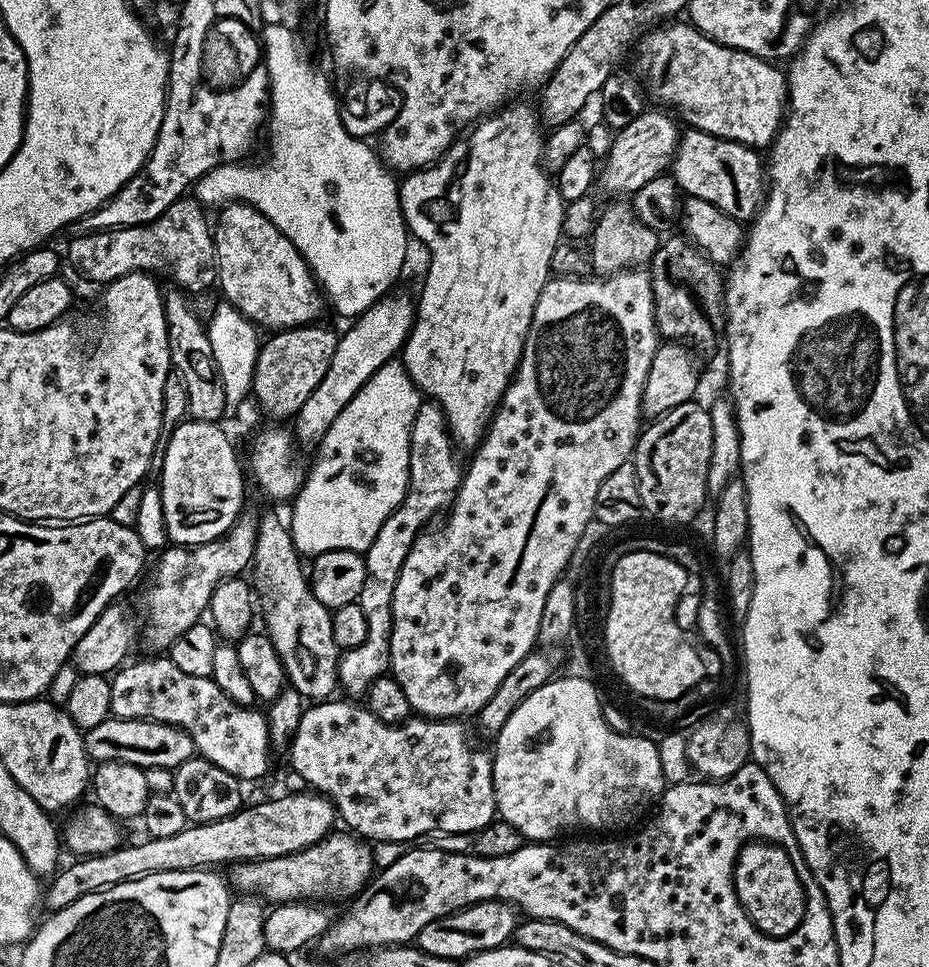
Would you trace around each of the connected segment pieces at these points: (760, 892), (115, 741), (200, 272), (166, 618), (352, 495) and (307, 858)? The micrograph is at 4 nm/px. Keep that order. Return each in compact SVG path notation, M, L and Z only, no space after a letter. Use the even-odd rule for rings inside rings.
M751 841L744 845L736 859L736 897L744 912L760 932L768 936L789 936L805 914L805 892L794 871L792 857L784 848L763 841Z
M109 718L98 722L98 726L87 729L83 733L84 749L88 752L89 761L105 764L106 762L130 762L139 768L171 768L182 766L182 762L191 760L197 755L194 742L190 734L183 732L181 728L175 728L169 724L159 724L156 720L117 720Z
M181 195L179 198L173 199L171 203L169 203L167 210L165 210L158 219L152 224L143 224L142 226L134 226L133 228L115 228L114 230L106 230L105 232L91 232L90 234L86 234L85 236L72 236L69 239L68 244L68 256L66 252L66 260L73 264L74 267L77 268L78 271L81 272L82 275L85 276L88 280L100 280L104 279L104 282L111 282L113 280L117 280L119 276L125 276L126 274L130 274L131 272L148 272L149 270L156 270L152 268L169 268L172 271L172 276L177 285L185 293L193 294L192 292L204 292L208 287L215 285L218 280L218 261L216 258L216 241L214 239L213 229L210 227L210 220L208 224L208 216L204 211L206 211L205 205L201 203L199 199L196 200L192 196L184 196Z
M241 515L229 532L208 544L192 547L168 546L160 556L148 585L144 588L144 604L148 607L148 625L143 625L142 636L148 639L152 650L171 649L179 636L190 626L201 623L216 585L230 576L240 576L243 568L252 562L256 549L256 520Z
M396 358L381 366L350 398L315 449L316 461L291 501L290 527L297 552L315 558L330 550L368 551L386 518L408 493L410 430L421 403L420 389Z
M329 834L314 846L289 856L235 865L231 869L231 887L240 891L237 893L251 894L272 906L289 902L324 902L327 896L355 897L373 875L372 848L355 835L336 835Z

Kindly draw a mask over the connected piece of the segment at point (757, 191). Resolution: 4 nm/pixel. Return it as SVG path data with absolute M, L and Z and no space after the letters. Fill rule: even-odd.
M688 130L685 136L683 133L679 137L670 175L681 193L702 198L702 202L718 206L718 210L741 222L755 217L766 195L766 164L761 153L747 144L723 140L705 132Z

